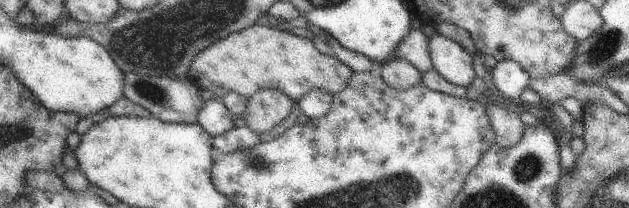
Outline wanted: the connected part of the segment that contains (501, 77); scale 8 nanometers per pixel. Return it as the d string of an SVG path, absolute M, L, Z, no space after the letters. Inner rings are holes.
M511 59L498 61L497 66L493 68L491 72L496 88L502 92L502 94L506 95L506 97L511 99L518 99L524 92L524 89L528 87L532 81L530 76L524 71L524 68L522 68L518 62Z

